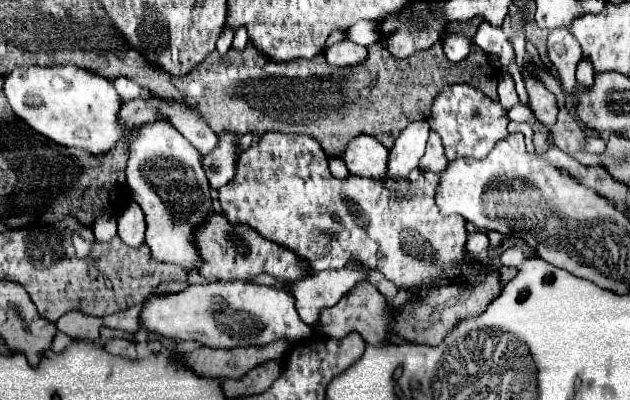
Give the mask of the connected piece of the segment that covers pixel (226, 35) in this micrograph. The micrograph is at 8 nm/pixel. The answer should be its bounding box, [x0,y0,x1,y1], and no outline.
[216,27,234,55]

